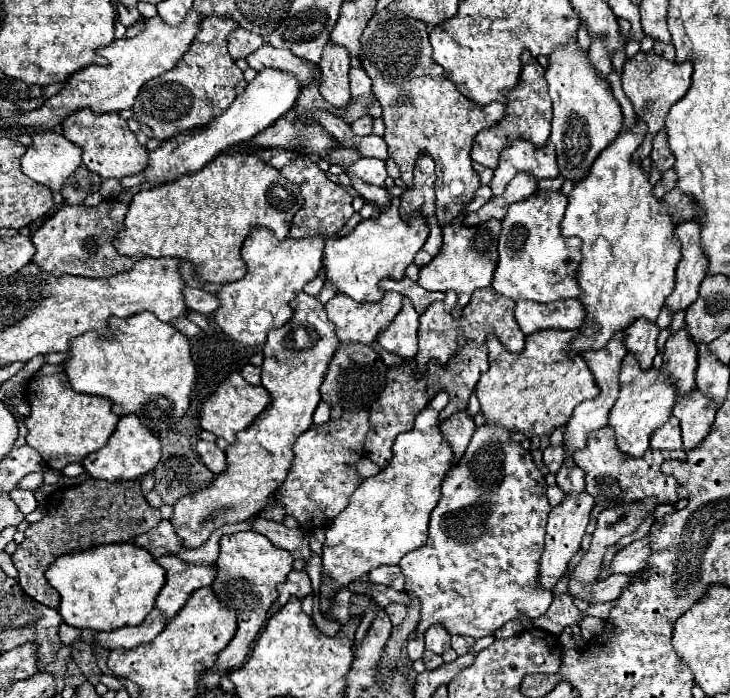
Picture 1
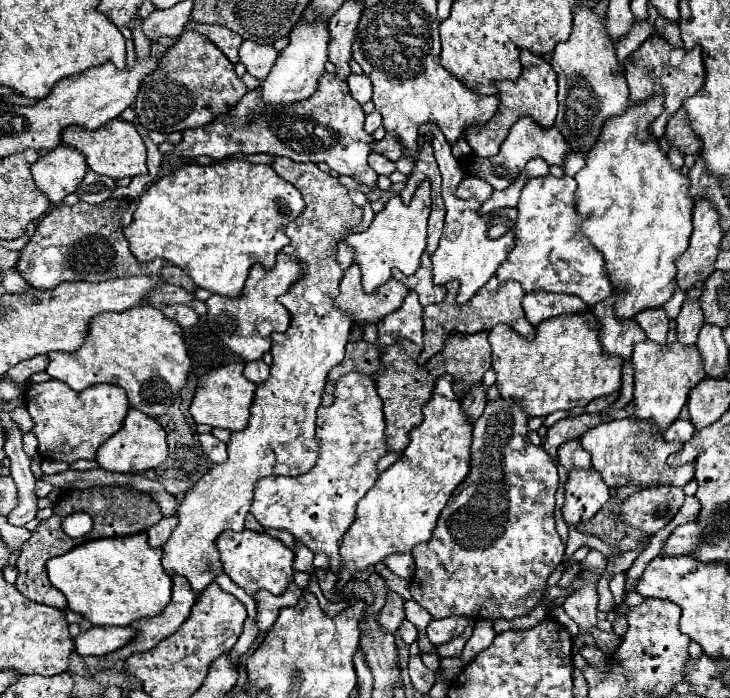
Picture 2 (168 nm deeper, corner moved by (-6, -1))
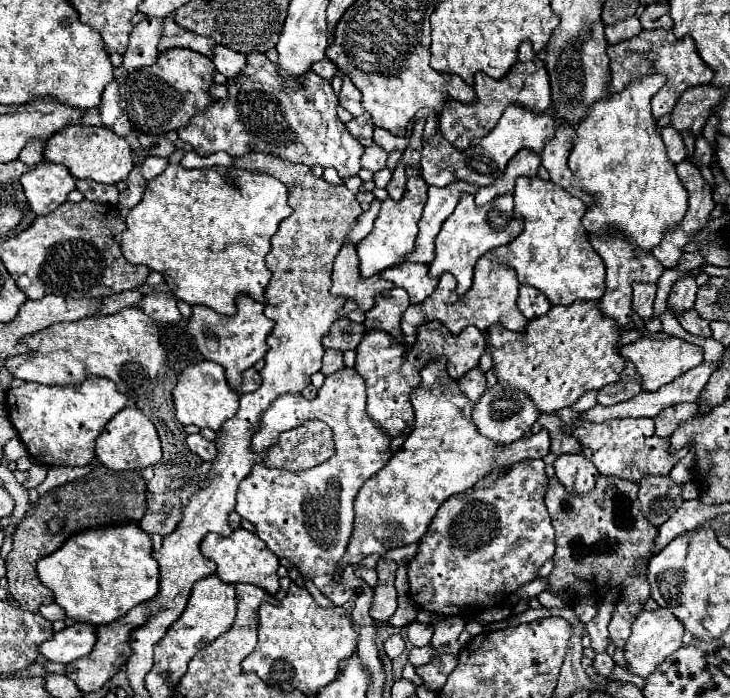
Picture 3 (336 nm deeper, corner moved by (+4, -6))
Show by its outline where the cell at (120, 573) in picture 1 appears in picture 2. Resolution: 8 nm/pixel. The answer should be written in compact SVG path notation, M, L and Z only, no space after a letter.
M132 534L126 538L100 538L72 548L68 554L50 558L46 562L50 582L66 596L68 608L94 626L130 626L136 620L158 616L168 600L172 600L172 578L160 564L162 550L148 546L146 534Z

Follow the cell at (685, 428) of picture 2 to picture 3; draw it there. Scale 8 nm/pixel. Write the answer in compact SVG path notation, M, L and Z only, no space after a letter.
M678 403L674 407L668 407L664 409L662 413L658 413L654 417L656 421L656 435L658 437L670 437L676 427L688 419L692 419L698 411L698 405L696 403Z

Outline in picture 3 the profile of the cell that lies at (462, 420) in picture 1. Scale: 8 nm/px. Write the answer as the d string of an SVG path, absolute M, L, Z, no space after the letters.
M480 367L470 369L470 373L462 375L458 383L460 383L462 393L464 393L468 399L472 399L474 403L478 401L478 397L480 397L480 395L484 393L484 389L486 389L486 377L484 377L484 373L480 371Z

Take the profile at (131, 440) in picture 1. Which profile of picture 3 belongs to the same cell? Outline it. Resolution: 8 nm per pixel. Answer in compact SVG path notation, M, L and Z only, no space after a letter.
M126 407L108 421L104 431L96 439L96 455L108 469L140 471L148 465L156 465L162 459L162 447L154 423L138 407Z

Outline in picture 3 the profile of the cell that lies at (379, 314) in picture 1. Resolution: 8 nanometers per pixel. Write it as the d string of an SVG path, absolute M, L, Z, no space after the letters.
M346 243L342 245L340 253L336 255L334 261L334 273L332 273L332 295L342 295L350 297L358 303L358 309L364 313L374 307L374 295L382 293L386 289L392 289L390 281L382 279L380 275L364 279L358 269L358 255L356 255L356 245Z

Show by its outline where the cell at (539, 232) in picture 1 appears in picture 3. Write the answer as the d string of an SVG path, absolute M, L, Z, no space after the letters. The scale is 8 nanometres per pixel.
M518 177L514 189L514 213L524 219L524 231L506 247L496 249L496 259L518 273L520 283L528 283L550 299L552 305L570 305L574 301L602 299L604 263L592 249L588 233L582 227L586 205L568 195L562 187L540 177Z

